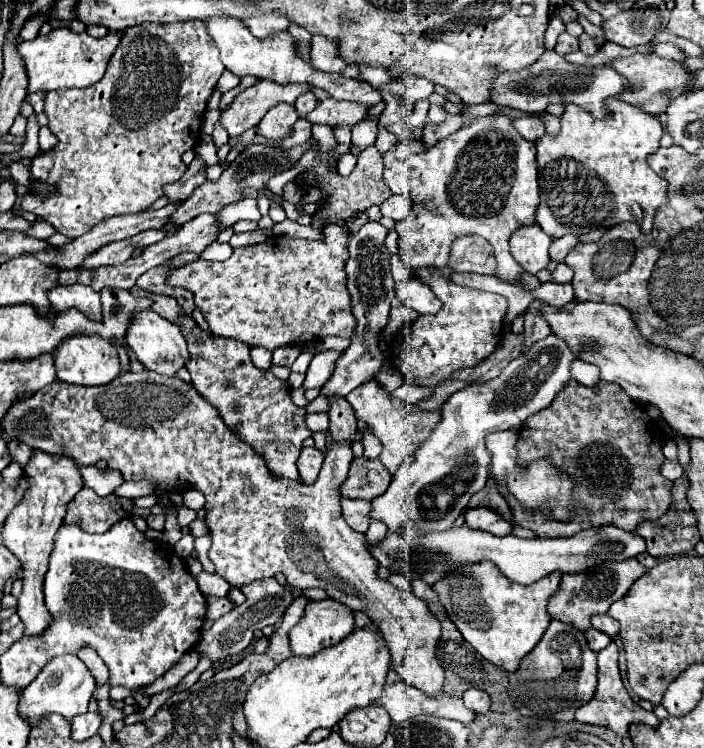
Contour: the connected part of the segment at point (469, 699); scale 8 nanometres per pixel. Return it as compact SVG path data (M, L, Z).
M469 689L463 695L465 707L473 709L475 713L487 713L491 709L491 697L481 689Z

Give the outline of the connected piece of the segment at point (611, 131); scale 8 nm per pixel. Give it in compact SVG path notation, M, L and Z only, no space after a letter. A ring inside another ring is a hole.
M609 99L607 105L613 111L613 115L607 119L593 119L581 107L567 105L565 113L561 115L559 137L545 135L537 141L541 191L537 223L551 237L561 237L567 233L581 235L593 229L609 229L623 221L633 221L641 227L643 233L649 233L653 229L657 207L667 201L667 181L657 177L657 173L647 163L647 157L659 149L659 139L663 135L659 119L619 99Z

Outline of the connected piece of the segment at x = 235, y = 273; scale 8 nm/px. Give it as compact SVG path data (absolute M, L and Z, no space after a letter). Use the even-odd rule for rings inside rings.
M331 223L323 229L323 235L323 241L273 235L259 245L233 249L233 255L223 263L199 259L195 263L187 263L181 269L175 269L169 275L169 285L193 291L195 305L205 317L213 335L239 339L249 347L267 347L269 351L275 351L283 345L309 343L315 339L323 339L325 335L351 337L355 329L355 317L351 313L351 297L345 287L345 263L349 259L347 229Z

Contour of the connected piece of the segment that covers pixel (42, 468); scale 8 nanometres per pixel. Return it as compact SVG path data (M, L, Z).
M35 449L29 463L25 465L25 475L29 475L29 487L25 489L25 495L21 503L9 513L9 519L3 527L3 541L9 551L21 561L21 579L23 579L23 591L19 595L17 615L21 617L25 625L27 637L37 637L39 633L47 631L49 623L53 623L53 617L49 615L45 607L43 597L43 579L49 567L49 555L53 551L53 539L63 525L65 511L69 501L81 491L81 473L77 471L77 463L69 455L55 455Z

